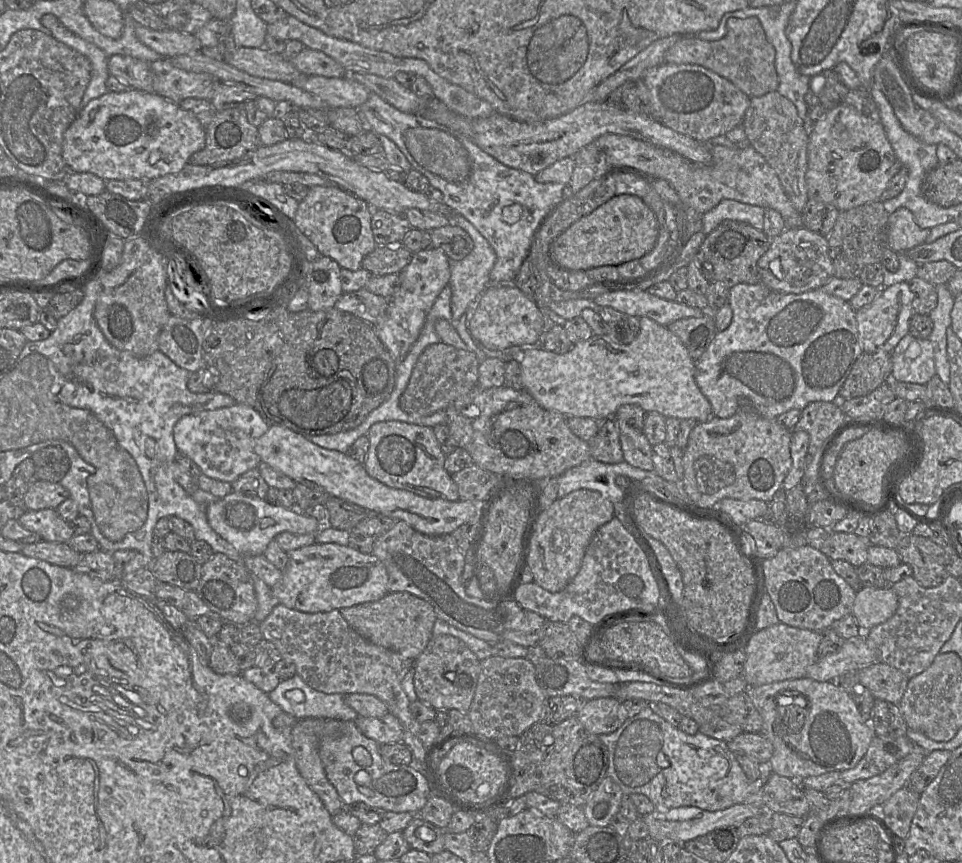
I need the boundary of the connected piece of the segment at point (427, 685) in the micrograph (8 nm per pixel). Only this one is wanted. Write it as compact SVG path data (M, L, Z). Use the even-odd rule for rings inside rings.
M432 636L424 651L414 660L414 688L419 700L435 710L457 709L468 713L480 674L481 661L459 638Z

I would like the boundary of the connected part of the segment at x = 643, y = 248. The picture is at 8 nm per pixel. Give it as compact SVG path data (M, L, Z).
M619 195L582 217L552 243L551 258L568 270L588 270L601 266L619 266L650 252L658 238L654 212L635 195Z

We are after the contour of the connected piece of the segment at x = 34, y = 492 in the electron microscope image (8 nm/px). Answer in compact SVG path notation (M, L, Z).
M35 479L23 499L23 506L30 511L56 509L70 494L60 482L52 483Z

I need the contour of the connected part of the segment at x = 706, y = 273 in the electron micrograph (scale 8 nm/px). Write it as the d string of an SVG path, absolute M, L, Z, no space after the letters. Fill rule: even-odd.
M725 220L706 235L695 254L695 264L709 283L721 282L729 289L737 284L759 284L761 275L757 262L769 249L771 241L772 238L763 230L758 230L749 223Z

